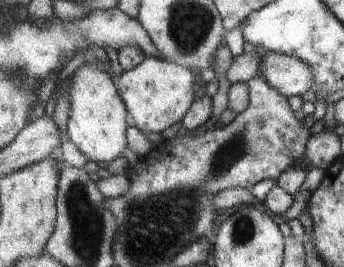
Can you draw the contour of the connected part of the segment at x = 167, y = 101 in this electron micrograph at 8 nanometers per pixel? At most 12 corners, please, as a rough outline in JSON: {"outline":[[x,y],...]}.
{"outline":[[159,58],[117,82],[130,117],[146,132],[182,124],[194,73]]}

